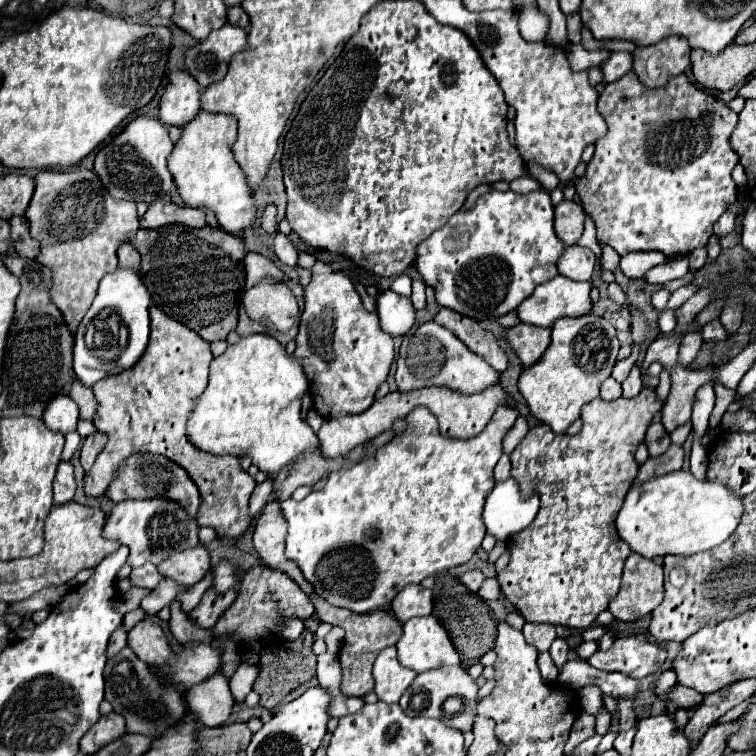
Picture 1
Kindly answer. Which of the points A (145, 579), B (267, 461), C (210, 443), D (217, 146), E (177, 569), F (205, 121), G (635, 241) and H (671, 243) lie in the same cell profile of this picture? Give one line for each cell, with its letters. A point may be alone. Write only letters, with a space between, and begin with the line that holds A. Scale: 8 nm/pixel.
A
B C
D F
E
G H

